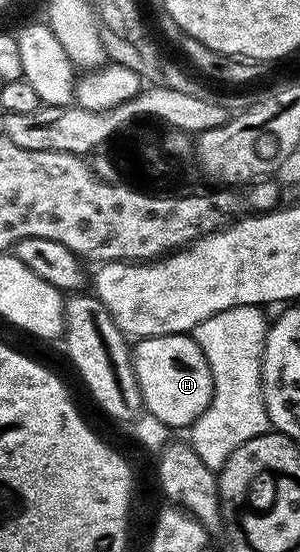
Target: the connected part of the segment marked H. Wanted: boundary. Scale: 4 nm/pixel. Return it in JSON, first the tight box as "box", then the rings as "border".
{"box":[132,334,213,428],"border":[[[168,334],[167,336],[140,339],[132,347],[132,352],[133,371],[141,389],[144,409],[158,417],[168,428],[192,426],[198,416],[207,409],[213,394],[211,368],[208,367],[208,362],[203,352],[200,351],[199,344],[189,334]]]}

